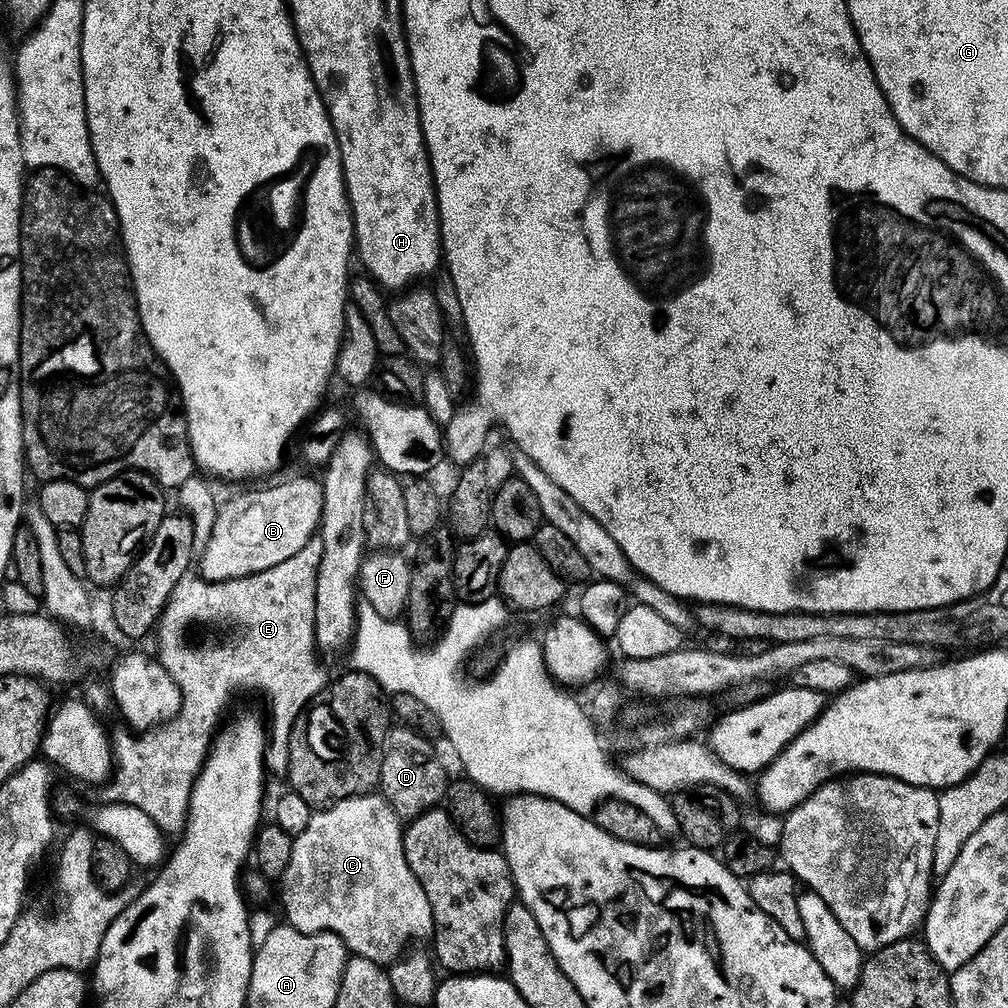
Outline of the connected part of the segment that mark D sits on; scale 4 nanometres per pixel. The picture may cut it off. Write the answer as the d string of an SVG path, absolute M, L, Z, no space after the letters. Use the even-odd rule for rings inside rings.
M389 727L382 750L382 774L379 795L389 804L401 821L413 820L445 799L449 777L444 777L444 764L436 757L432 744L412 728Z

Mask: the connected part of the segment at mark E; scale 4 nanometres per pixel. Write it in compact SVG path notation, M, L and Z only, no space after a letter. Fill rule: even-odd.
M317 532L313 535L306 545L302 546L298 550L297 554L294 554L291 558L286 558L283 562L278 562L275 566L270 566L267 570L262 570L255 572L252 575L244 575L242 578L228 579L221 581L209 581L205 580L202 576L194 572L187 572L176 582L169 600L162 612L162 615L156 625L156 642L158 644L158 652L156 652L157 662L163 666L164 670L168 672L170 678L174 680L176 686L178 686L181 692L181 708L175 717L166 723L163 723L153 729L136 733L132 731L127 725L119 724L114 730L111 729L110 739L111 739L111 749L114 755L114 767L113 772L104 787L99 789L100 796L99 799L103 803L110 802L122 802L128 805L136 806L140 810L144 811L159 829L166 834L170 832L176 832L175 834L181 833L184 828L184 824L188 817L188 804L189 796L192 793L193 783L196 781L196 776L200 772L201 766L204 764L204 760L208 755L208 750L211 747L211 743L215 737L218 730L219 724L221 723L220 716L227 706L232 693L238 692L240 690L258 690L264 692L266 696L266 702L268 704L268 710L270 712L270 724L268 723L268 739L264 749L264 765L265 769L269 773L276 773L283 775L288 768L289 764L289 738L292 733L293 726L299 721L299 716L302 708L316 695L321 693L328 682L328 677L318 660L320 658L319 651L316 647L316 623L315 619L315 603L317 602L317 574L318 566L321 565L323 553L323 543L320 534ZM194 624L222 624L224 626L232 626L234 628L239 628L232 636L228 637L223 644L214 644L212 646L204 646L198 648L192 646L188 642L186 636L190 627Z

